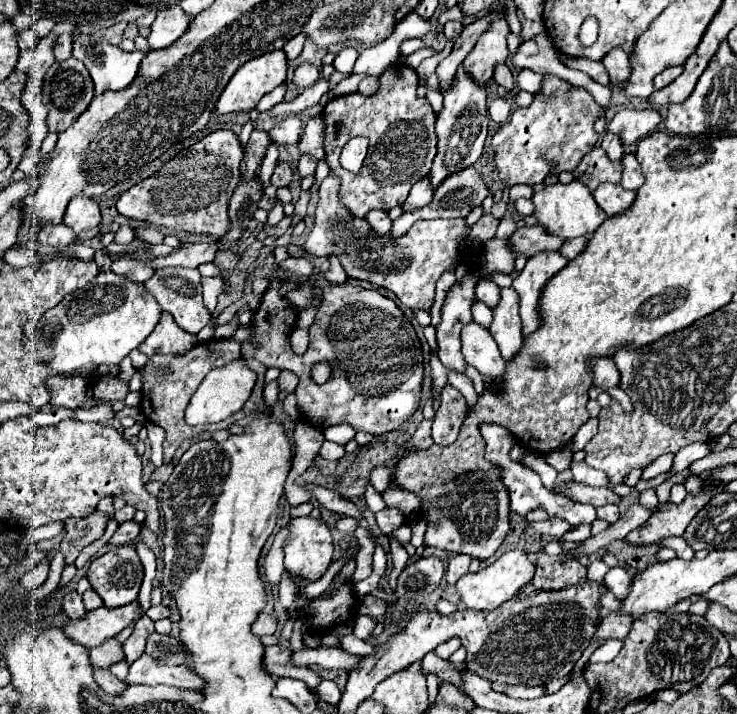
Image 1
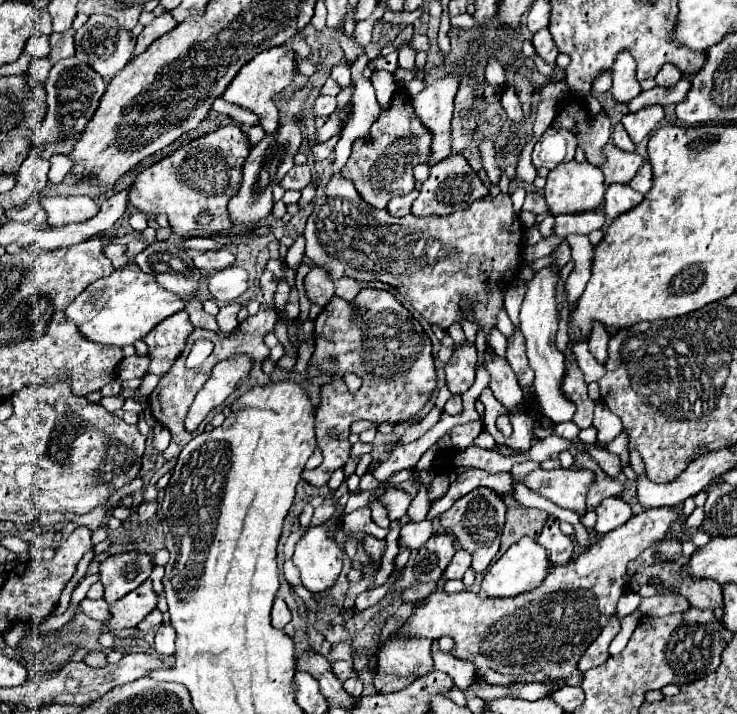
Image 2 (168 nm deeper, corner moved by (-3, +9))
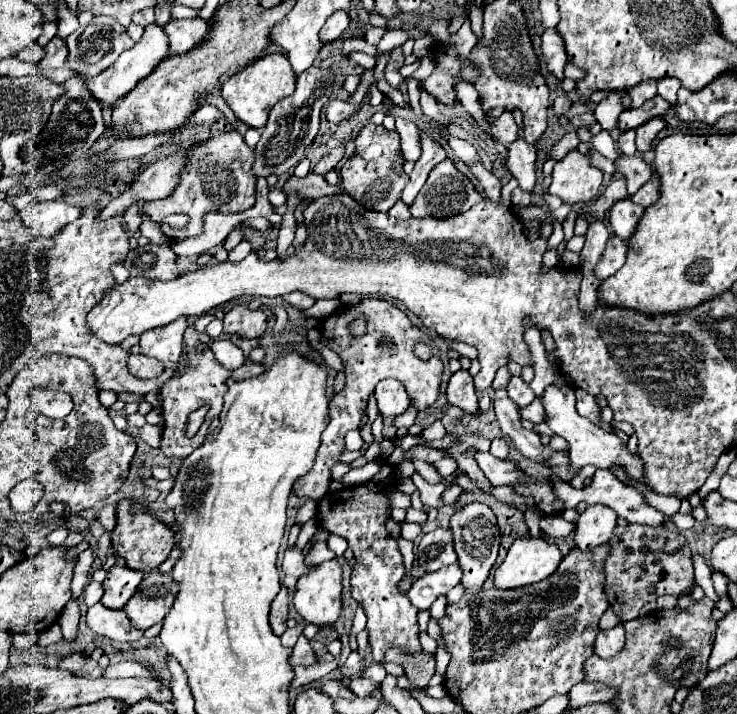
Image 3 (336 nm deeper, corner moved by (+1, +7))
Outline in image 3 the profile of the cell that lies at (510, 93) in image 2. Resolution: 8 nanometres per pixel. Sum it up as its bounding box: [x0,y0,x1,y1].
[508,138,536,192]

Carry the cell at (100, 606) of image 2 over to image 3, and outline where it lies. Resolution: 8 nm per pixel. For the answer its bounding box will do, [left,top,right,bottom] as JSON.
[86,602,144,642]

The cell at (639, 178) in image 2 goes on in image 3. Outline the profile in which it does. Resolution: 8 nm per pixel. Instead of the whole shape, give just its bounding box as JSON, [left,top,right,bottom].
[632,174,660,208]

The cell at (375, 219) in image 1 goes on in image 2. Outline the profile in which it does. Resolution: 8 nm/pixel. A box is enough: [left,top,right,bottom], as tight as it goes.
[386,190,418,216]

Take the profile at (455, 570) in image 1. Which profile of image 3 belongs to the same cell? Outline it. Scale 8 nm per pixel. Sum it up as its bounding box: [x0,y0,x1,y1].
[408,564,462,610]

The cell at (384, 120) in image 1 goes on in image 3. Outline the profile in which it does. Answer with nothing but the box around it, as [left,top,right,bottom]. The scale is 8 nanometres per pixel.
[340,126,408,212]

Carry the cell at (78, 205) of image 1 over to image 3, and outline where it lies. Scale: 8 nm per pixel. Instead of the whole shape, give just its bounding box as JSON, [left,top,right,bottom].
[18,200,82,238]

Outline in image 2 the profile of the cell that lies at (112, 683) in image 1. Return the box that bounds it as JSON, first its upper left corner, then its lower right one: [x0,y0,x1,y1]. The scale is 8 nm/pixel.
[84,652,108,668]

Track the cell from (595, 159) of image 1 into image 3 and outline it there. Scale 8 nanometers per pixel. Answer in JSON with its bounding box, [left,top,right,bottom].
[616,156,652,194]

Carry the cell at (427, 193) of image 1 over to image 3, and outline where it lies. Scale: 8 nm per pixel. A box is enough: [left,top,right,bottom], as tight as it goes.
[395,117,421,162]

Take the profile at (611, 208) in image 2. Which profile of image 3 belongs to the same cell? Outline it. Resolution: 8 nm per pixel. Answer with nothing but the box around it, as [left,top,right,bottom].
[610,200,644,240]

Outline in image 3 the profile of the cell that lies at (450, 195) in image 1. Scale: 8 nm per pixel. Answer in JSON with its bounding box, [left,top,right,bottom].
[410,158,480,218]

